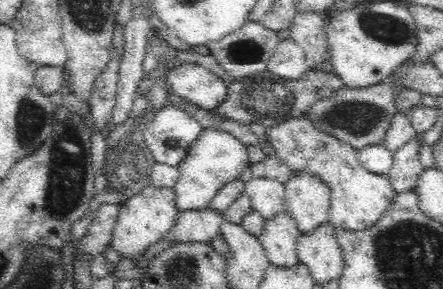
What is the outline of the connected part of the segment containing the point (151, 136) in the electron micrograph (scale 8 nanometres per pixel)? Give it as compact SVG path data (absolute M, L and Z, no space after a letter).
M166 107L156 113L143 137L156 162L179 167L203 130L203 124L186 110Z

